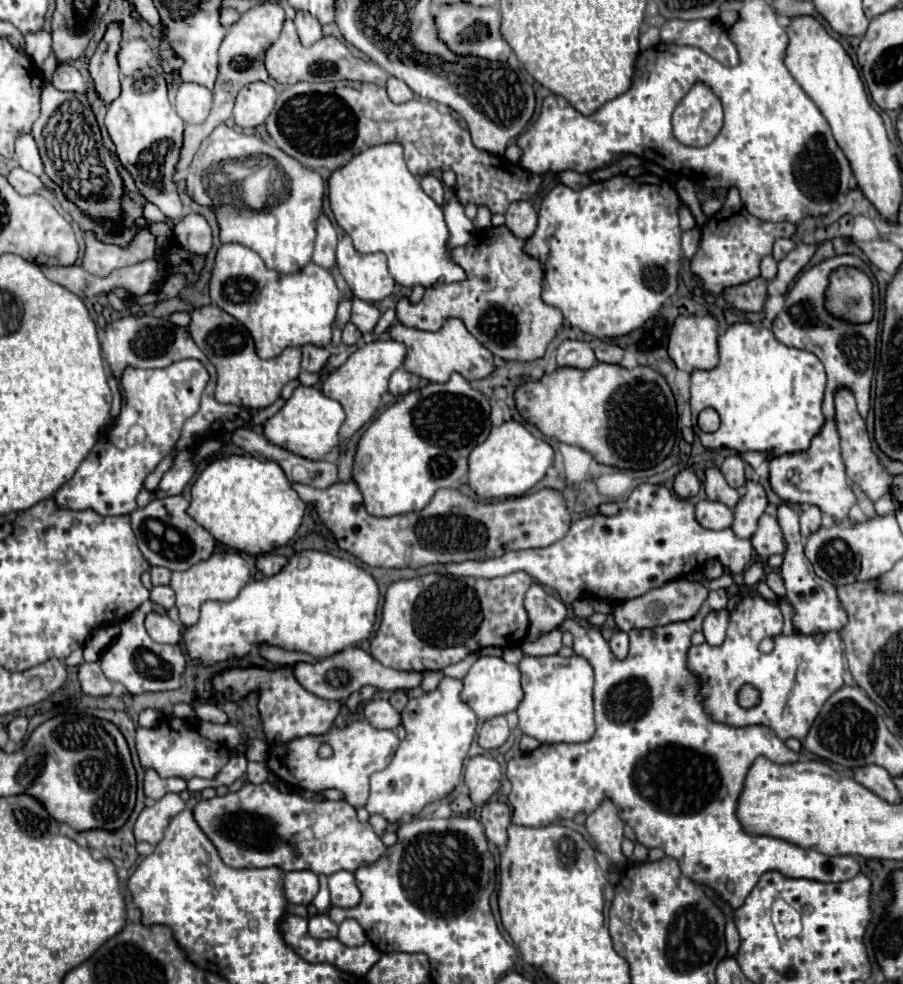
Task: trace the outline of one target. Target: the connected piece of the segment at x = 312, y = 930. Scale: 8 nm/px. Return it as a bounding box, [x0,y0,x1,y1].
[308,913,338,939]

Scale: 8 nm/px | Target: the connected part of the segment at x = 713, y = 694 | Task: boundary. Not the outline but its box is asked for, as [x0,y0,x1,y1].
[688,595,844,741]

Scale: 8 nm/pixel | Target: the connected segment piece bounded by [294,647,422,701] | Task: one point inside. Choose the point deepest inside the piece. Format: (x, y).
(336, 678)

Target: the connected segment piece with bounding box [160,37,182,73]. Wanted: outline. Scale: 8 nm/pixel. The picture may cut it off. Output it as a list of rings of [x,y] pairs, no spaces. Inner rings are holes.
[[[160,37],[160,59],[162,59],[162,67],[166,71],[178,73],[178,69],[182,65],[182,59],[176,57],[176,53],[170,49],[170,45],[168,45],[168,41],[164,37]]]

